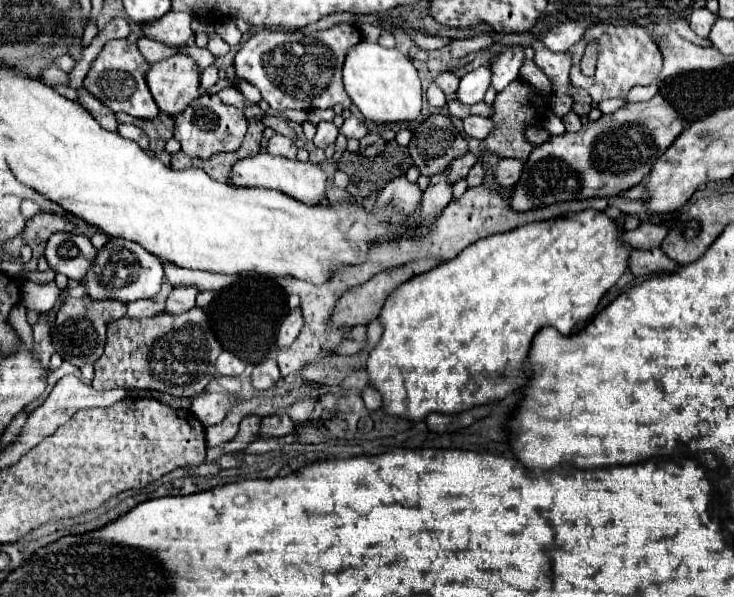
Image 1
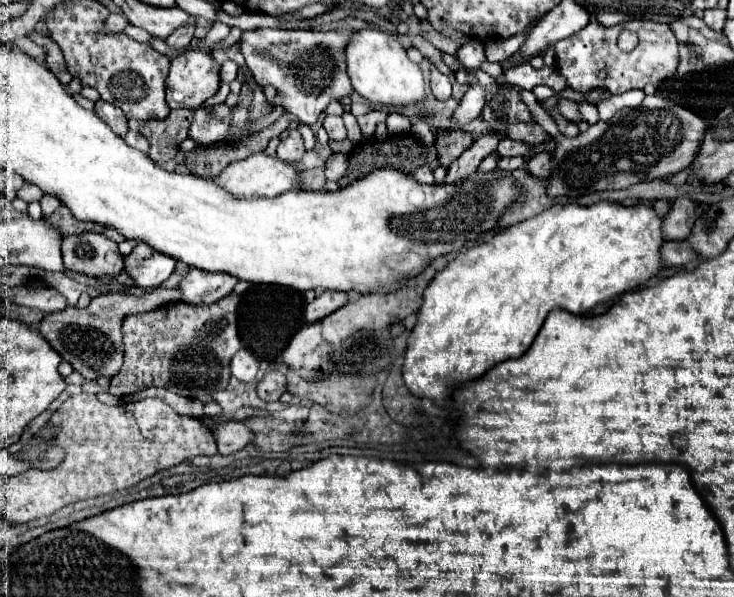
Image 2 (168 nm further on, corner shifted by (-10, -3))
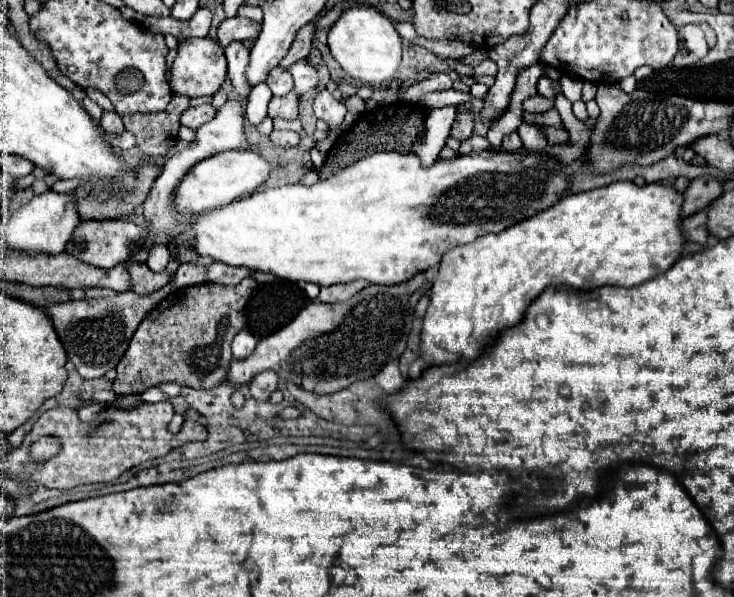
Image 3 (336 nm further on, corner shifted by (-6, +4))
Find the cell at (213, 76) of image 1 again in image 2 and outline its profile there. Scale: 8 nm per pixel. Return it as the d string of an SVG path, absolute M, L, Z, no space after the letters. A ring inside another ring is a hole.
M226 61L220 69L220 79L224 83L232 83L236 79L236 73L238 73L238 65L234 61Z

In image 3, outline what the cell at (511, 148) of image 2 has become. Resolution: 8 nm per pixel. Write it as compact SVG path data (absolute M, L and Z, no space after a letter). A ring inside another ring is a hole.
M526 122L520 124L518 134L520 134L526 150L544 150L546 144L548 144L544 130L540 126L536 126L536 124L526 124Z

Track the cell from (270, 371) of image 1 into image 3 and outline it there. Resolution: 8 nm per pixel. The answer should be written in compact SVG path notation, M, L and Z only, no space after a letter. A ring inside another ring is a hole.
M262 372L250 382L250 396L254 400L268 400L270 394L278 388L278 376L274 372Z

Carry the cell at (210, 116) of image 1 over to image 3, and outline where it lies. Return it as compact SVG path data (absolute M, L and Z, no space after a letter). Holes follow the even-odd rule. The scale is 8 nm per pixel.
M204 104L204 106L196 106L196 108L188 108L184 114L182 114L182 126L186 128L192 128L196 130L198 126L210 122L210 118L214 118L214 108L210 104Z

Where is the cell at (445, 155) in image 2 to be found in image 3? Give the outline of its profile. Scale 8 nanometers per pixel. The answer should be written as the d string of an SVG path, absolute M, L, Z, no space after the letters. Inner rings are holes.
M458 112L456 122L452 126L452 138L464 142L466 138L470 138L472 130L474 130L474 116L470 112Z

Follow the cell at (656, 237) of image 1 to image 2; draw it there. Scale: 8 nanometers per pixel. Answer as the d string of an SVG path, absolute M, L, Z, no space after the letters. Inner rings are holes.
M688 197L674 201L674 207L662 219L664 241L684 241L696 221L696 203Z

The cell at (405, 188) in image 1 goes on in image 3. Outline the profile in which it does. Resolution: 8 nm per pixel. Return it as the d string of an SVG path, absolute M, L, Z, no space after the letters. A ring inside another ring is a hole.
M454 106L430 110L430 114L426 118L426 132L424 132L422 140L414 142L414 146L412 146L412 152L422 160L424 166L430 166L438 158L440 150L446 144L446 138L450 136L454 118L456 118Z

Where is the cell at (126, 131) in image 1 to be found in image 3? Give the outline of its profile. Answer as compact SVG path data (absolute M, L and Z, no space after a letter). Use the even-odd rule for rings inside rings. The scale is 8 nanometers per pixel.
M124 132L124 134L118 134L118 136L106 135L106 139L110 142L112 148L120 148L120 150L126 150L126 148L132 148L136 146L136 138L130 134L130 132Z

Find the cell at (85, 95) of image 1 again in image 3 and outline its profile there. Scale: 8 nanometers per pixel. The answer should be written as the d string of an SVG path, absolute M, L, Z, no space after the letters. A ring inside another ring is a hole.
M104 112L102 118L100 118L100 126L108 134L122 134L124 132L122 118L116 112Z

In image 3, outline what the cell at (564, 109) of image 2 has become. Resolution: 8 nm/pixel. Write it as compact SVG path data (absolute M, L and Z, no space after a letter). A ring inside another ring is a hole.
M532 96L532 98L526 98L526 100L522 102L522 108L524 108L526 112L532 112L532 114L550 110L552 106L554 106L554 102L552 102L552 100L546 100L546 98L542 98L542 96Z

